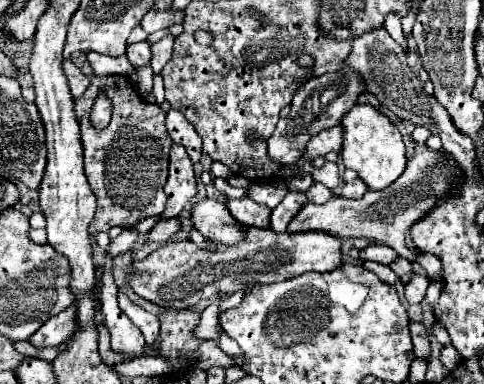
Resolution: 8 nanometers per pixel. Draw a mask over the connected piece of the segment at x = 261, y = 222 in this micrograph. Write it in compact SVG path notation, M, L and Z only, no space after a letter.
M250 198L242 200L228 200L226 202L230 214L244 226L256 226L256 228L270 228L270 208L262 204L254 204Z

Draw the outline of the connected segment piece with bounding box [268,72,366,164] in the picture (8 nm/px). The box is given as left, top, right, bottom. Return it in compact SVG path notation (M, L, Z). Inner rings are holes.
M338 72L322 74L322 76L314 76L312 80L306 80L306 84L302 84L292 98L290 116L278 122L274 134L268 140L268 158L276 164L296 164L304 154L304 148L310 142L310 138L316 136L320 130L328 130L336 126L340 118L354 106L356 98L362 92L366 92L366 88L362 88L362 84L354 80L354 76L342 76ZM326 90L338 90L338 92L334 96L326 96Z

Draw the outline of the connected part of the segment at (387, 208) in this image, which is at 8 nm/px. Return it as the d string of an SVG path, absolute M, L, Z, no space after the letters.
M414 142L414 156L408 160L404 174L394 184L390 184L390 188L384 188L380 192L366 192L364 198L360 200L330 198L322 206L308 202L306 208L302 208L298 216L292 220L292 224L288 226L288 232L316 230L316 232L326 232L340 240L368 238L372 242L394 248L400 256L404 256L410 262L422 262L429 278L440 279L442 272L440 260L430 253L412 254L404 244L404 236L412 224L422 220L432 208L436 208L448 196L458 192L456 190L458 178L462 178L462 170L458 168L458 162L446 150L430 150L426 144Z

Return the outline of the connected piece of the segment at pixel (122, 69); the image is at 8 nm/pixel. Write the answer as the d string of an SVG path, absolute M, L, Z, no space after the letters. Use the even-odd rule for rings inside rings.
M90 52L88 54L88 62L94 70L96 76L112 76L112 74L120 74L120 76L132 76L136 70L130 68L126 56L120 56L120 58L110 58L110 56L104 56L104 54L96 54L96 52Z

